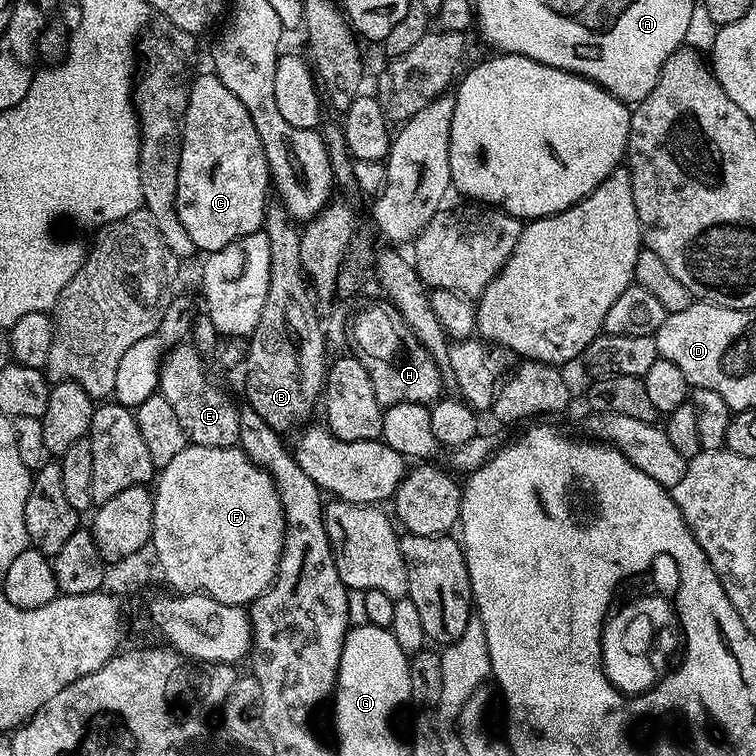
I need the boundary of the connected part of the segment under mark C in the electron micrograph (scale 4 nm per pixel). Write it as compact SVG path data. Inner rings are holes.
M215 74L200 76L191 81L188 90L188 105L180 138L180 169L176 183L176 209L190 242L201 253L222 250L230 242L246 234L254 234L264 227L264 209L270 203L270 173L262 140L254 122L242 104L222 84Z

